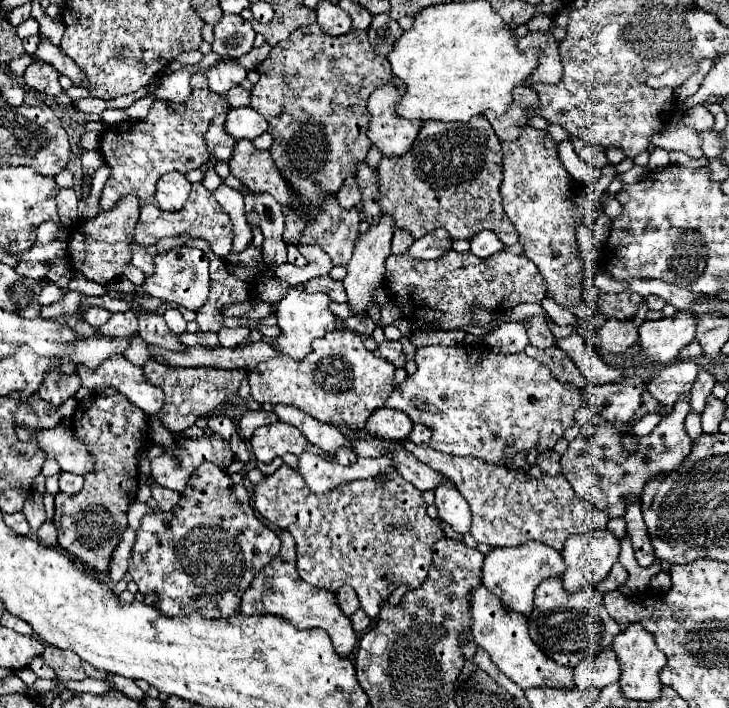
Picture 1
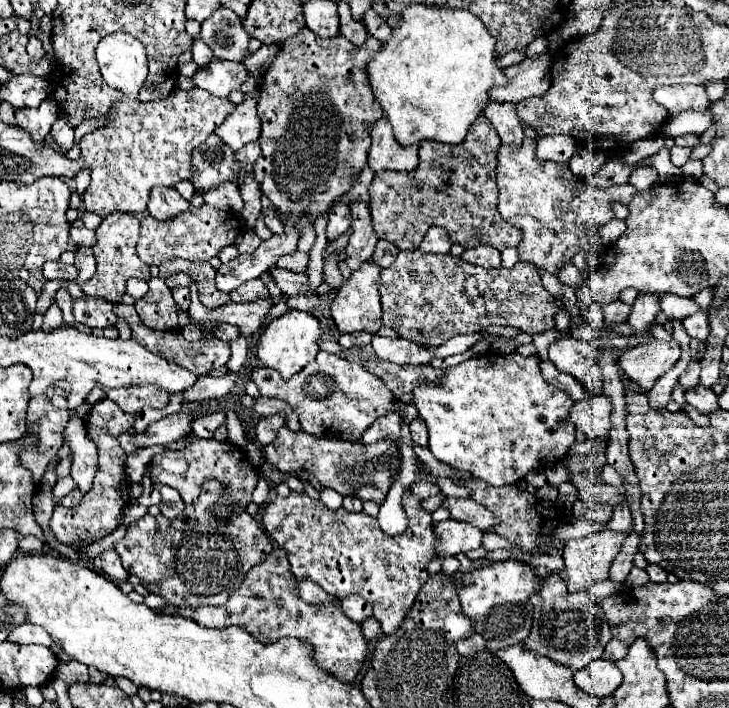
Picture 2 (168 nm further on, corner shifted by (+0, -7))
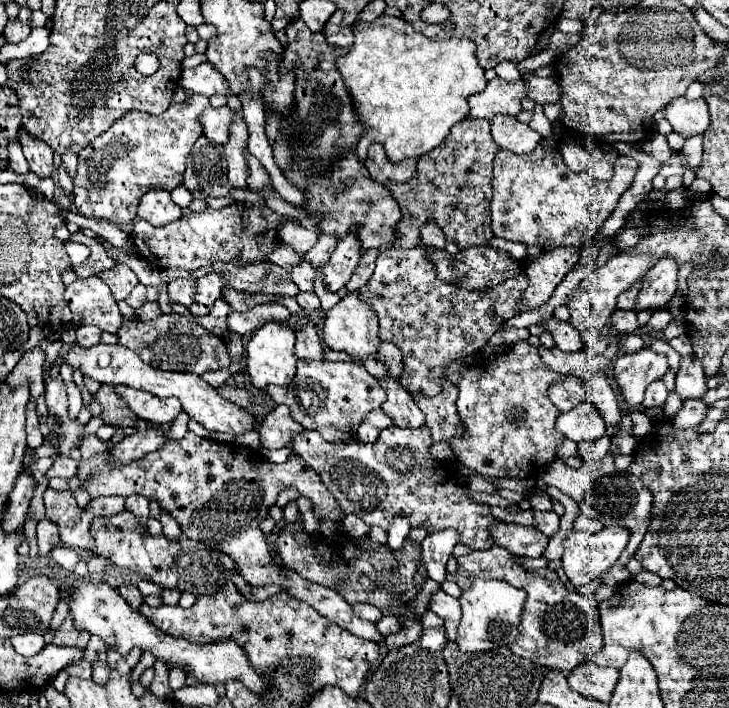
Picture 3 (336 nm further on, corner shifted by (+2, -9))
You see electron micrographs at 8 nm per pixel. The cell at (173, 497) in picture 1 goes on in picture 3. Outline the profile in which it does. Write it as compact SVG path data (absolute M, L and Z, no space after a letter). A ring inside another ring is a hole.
M164 509L160 511L160 523L162 523L162 527L164 527L164 535L166 535L170 541L174 541L174 539L182 533L178 521L176 521L168 511L164 511Z

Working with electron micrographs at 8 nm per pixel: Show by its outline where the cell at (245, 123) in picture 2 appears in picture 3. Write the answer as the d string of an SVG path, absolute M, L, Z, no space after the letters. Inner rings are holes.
M208 107L200 117L202 127L204 127L204 135L208 139L212 139L214 143L220 143L220 145L226 143L228 135L230 135L232 119L234 119L234 111L230 107L220 107L220 109Z

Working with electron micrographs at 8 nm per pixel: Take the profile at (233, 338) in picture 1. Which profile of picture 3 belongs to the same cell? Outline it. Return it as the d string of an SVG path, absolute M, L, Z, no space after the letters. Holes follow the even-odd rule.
M176 313L162 315L160 321L142 323L144 335L142 333L138 335L134 331L134 325L140 325L140 321L136 317L122 321L122 327L118 331L120 343L124 347L130 347L132 351L136 351L136 355L140 355L140 359L150 363L152 367L168 369L168 371L188 371L188 373L202 375L206 371L216 371L216 369L224 369L230 365L230 357L226 353L224 339L208 333L200 325L190 323L182 315L176 315Z

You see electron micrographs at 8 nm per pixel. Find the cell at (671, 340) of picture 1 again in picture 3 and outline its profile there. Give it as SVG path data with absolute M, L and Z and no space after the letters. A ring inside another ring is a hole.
M640 349L636 353L620 355L614 363L614 377L620 385L620 391L624 395L624 401L630 407L638 407L644 399L646 387L664 377L668 371L668 359L666 355L654 353L652 349Z

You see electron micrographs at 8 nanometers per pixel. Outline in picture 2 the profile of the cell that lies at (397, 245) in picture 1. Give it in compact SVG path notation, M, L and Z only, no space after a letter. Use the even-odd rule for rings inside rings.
M378 241L378 243L376 243L376 251L374 251L374 255L370 257L370 261L376 261L380 267L388 267L388 263L394 261L396 253L398 253L398 249L396 249L392 243L388 243L388 241Z

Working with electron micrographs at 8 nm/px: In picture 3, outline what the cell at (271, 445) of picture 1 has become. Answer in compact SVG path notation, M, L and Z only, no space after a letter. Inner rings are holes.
M396 425L388 427L384 433L380 433L380 439L376 443L330 443L320 437L316 431L302 431L292 437L292 443L288 443L288 449L304 459L322 479L322 483L328 487L328 491L334 495L338 505L342 507L344 513L354 513L368 525L378 525L384 531L390 525L390 519L398 513L406 515L410 519L412 527L418 525L428 525L430 531L440 531L440 529L456 529L462 533L460 543L472 547L472 549L490 549L494 545L488 527L492 525L494 517L490 515L488 505L478 505L468 499L464 491L464 477L458 475L452 467L436 461L430 453L428 447L432 445L432 437L426 425L418 429L400 429Z

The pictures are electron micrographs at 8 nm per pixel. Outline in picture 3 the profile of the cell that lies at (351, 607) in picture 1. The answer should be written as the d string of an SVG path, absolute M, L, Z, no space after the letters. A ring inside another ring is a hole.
M354 603L352 611L354 611L354 615L360 615L360 619L366 619L372 623L376 623L382 617L382 611L370 603Z

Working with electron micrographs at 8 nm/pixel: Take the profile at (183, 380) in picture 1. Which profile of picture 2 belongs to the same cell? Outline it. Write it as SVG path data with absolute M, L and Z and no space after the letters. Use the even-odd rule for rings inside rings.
M176 413L176 415L166 415L156 423L150 423L146 431L142 433L132 433L132 443L136 449L152 447L152 445L168 445L178 439L182 439L186 433L190 433L190 423L192 417L188 413Z

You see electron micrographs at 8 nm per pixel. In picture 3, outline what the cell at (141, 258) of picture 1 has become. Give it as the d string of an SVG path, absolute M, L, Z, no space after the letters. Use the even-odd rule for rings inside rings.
M152 301L152 303L144 303L142 307L136 309L136 317L142 319L142 321L152 321L152 319L158 319L162 315L160 311L160 305L158 301Z

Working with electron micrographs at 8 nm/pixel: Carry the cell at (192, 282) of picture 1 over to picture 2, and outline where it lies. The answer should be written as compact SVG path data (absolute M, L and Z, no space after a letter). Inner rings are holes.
M194 281L190 285L190 317L194 321L218 321L218 323L230 323L234 327L238 327L238 331L242 335L252 335L256 333L258 327L264 325L266 315L270 313L270 309L274 307L274 303L270 299L260 299L254 303L227 303L215 310L206 309L200 301L198 301L198 289L194 289Z

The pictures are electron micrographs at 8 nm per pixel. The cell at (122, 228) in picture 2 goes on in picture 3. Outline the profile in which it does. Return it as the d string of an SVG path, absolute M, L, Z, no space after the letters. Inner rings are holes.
M116 265L112 269L100 271L100 273L96 273L96 277L102 279L110 287L116 301L124 301L130 295L130 291L138 285L136 273L126 265Z

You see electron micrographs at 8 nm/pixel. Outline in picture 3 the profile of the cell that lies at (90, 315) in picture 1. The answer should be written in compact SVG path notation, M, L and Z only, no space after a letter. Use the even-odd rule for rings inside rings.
M94 275L78 279L66 287L64 299L72 311L74 325L96 325L108 333L116 333L120 329L122 317L118 305L108 285Z

